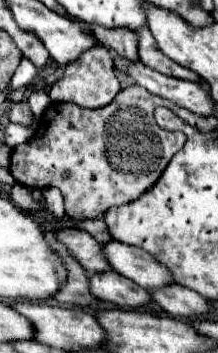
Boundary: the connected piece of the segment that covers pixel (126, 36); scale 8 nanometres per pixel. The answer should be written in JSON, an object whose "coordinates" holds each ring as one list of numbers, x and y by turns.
{"coordinates":[[100,24,92,26,92,32,96,34,96,38,108,46,114,48,116,52,120,52,122,56,130,58,130,60,138,60,136,56,136,32,128,30,128,28,104,28]]}

